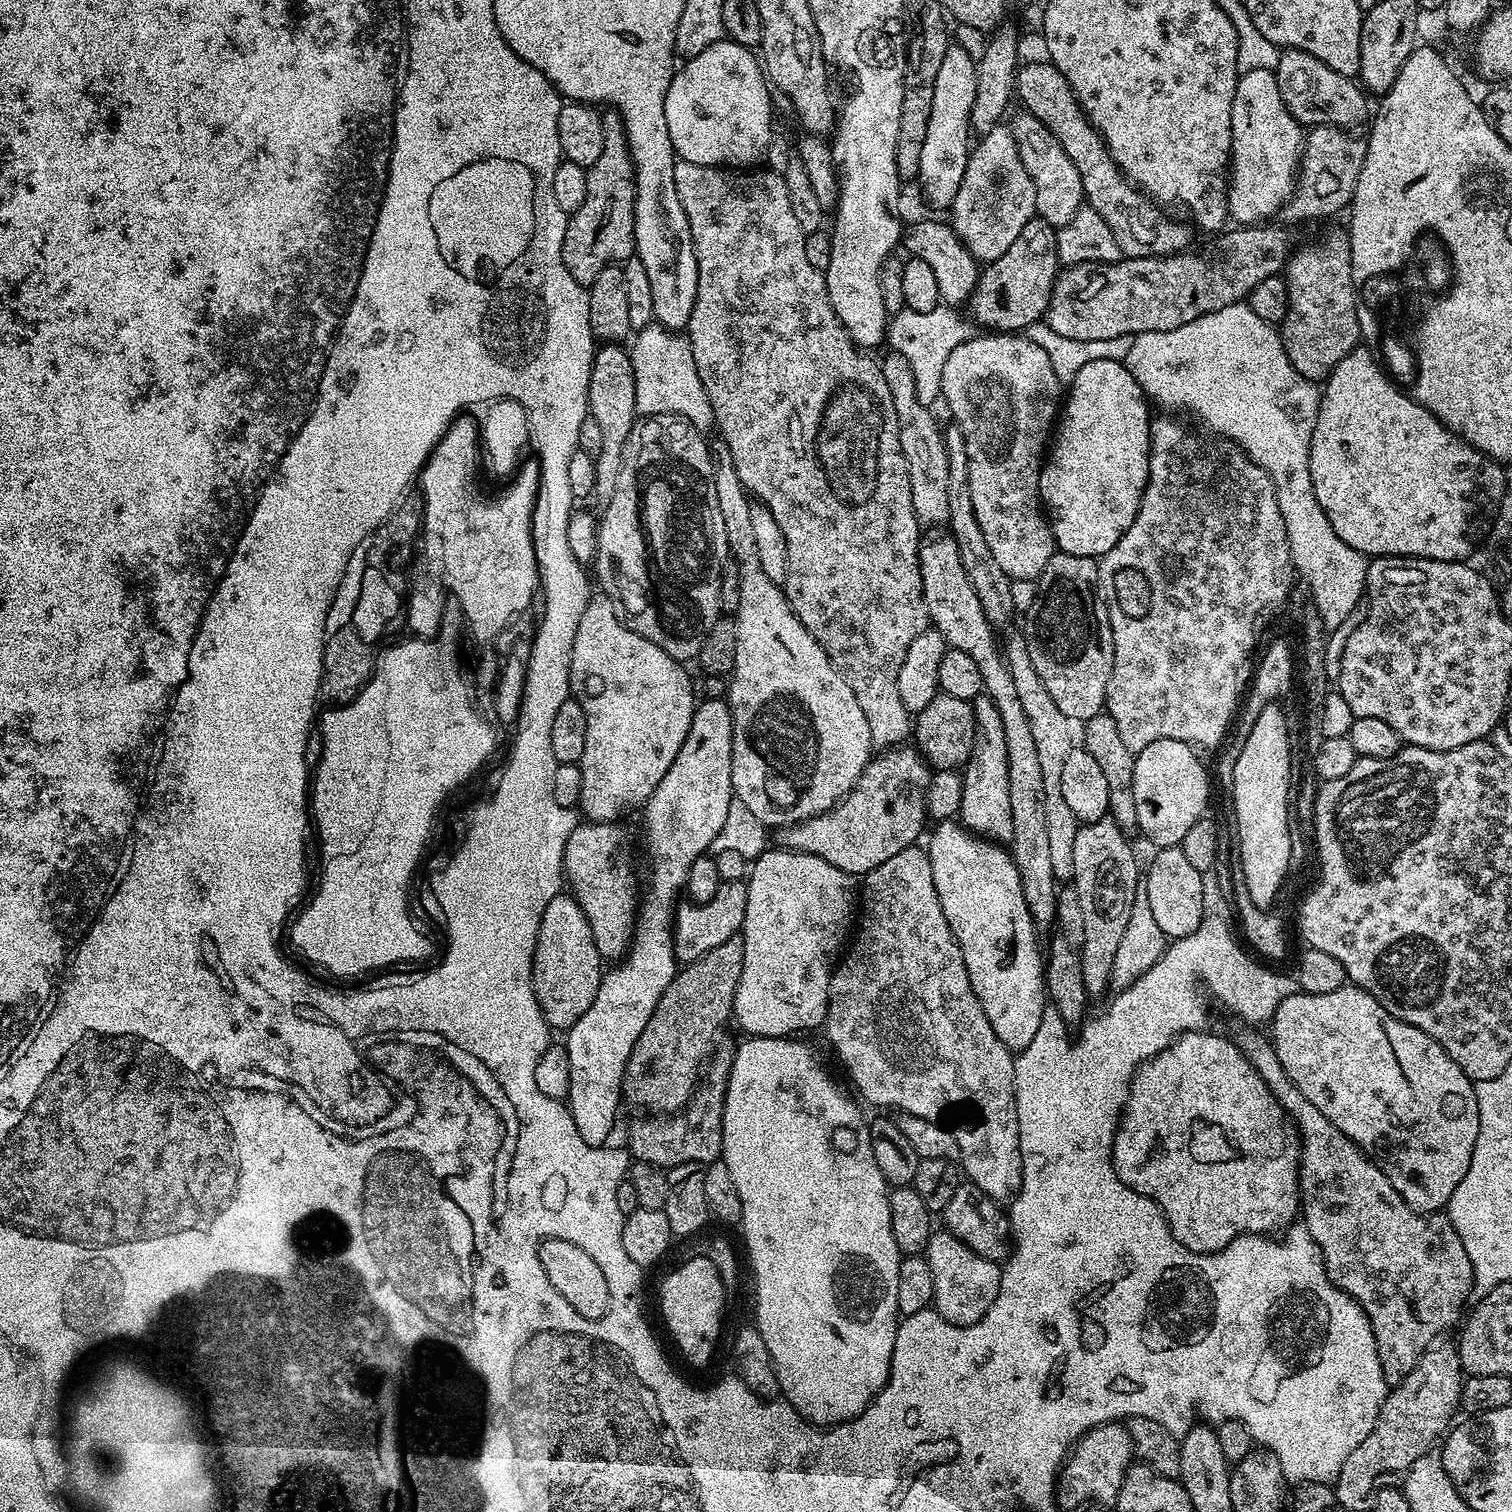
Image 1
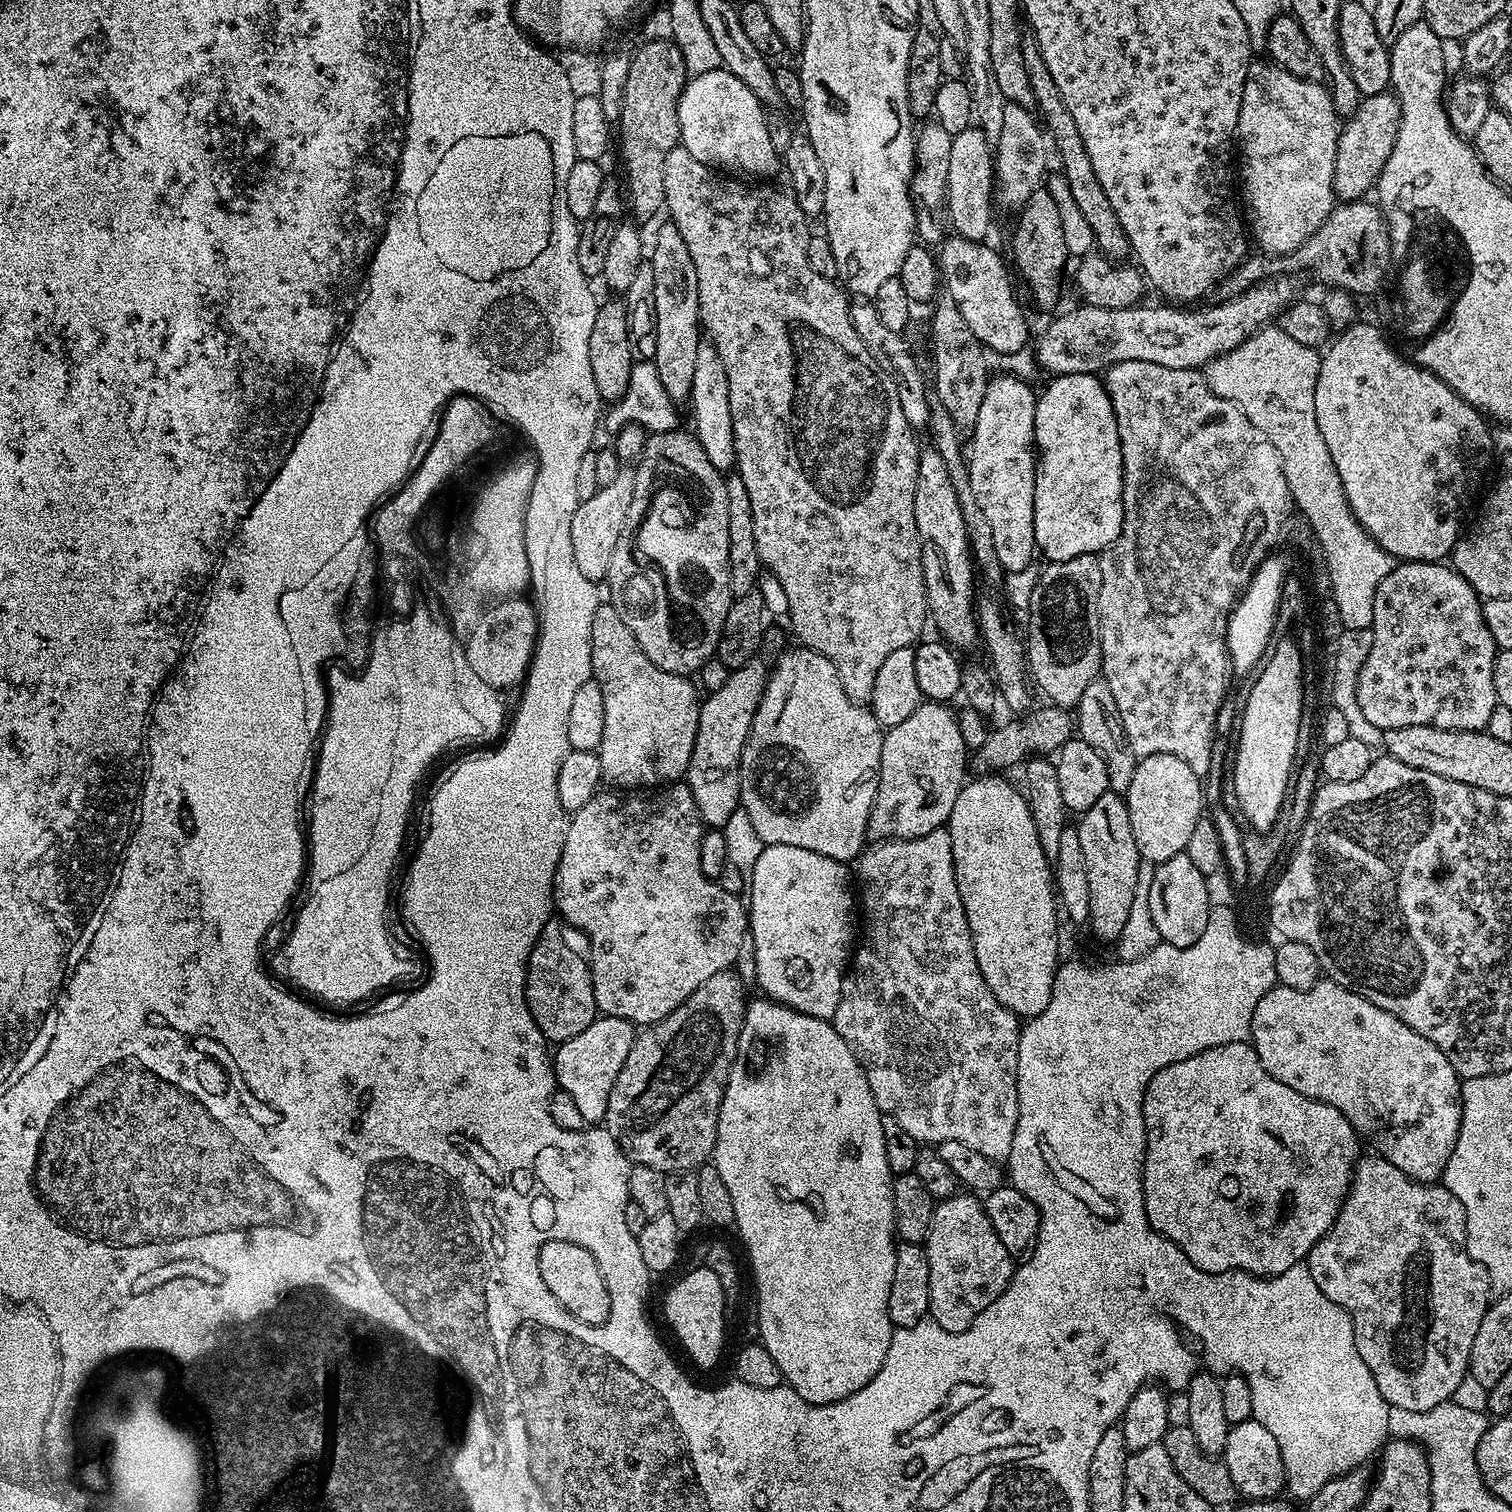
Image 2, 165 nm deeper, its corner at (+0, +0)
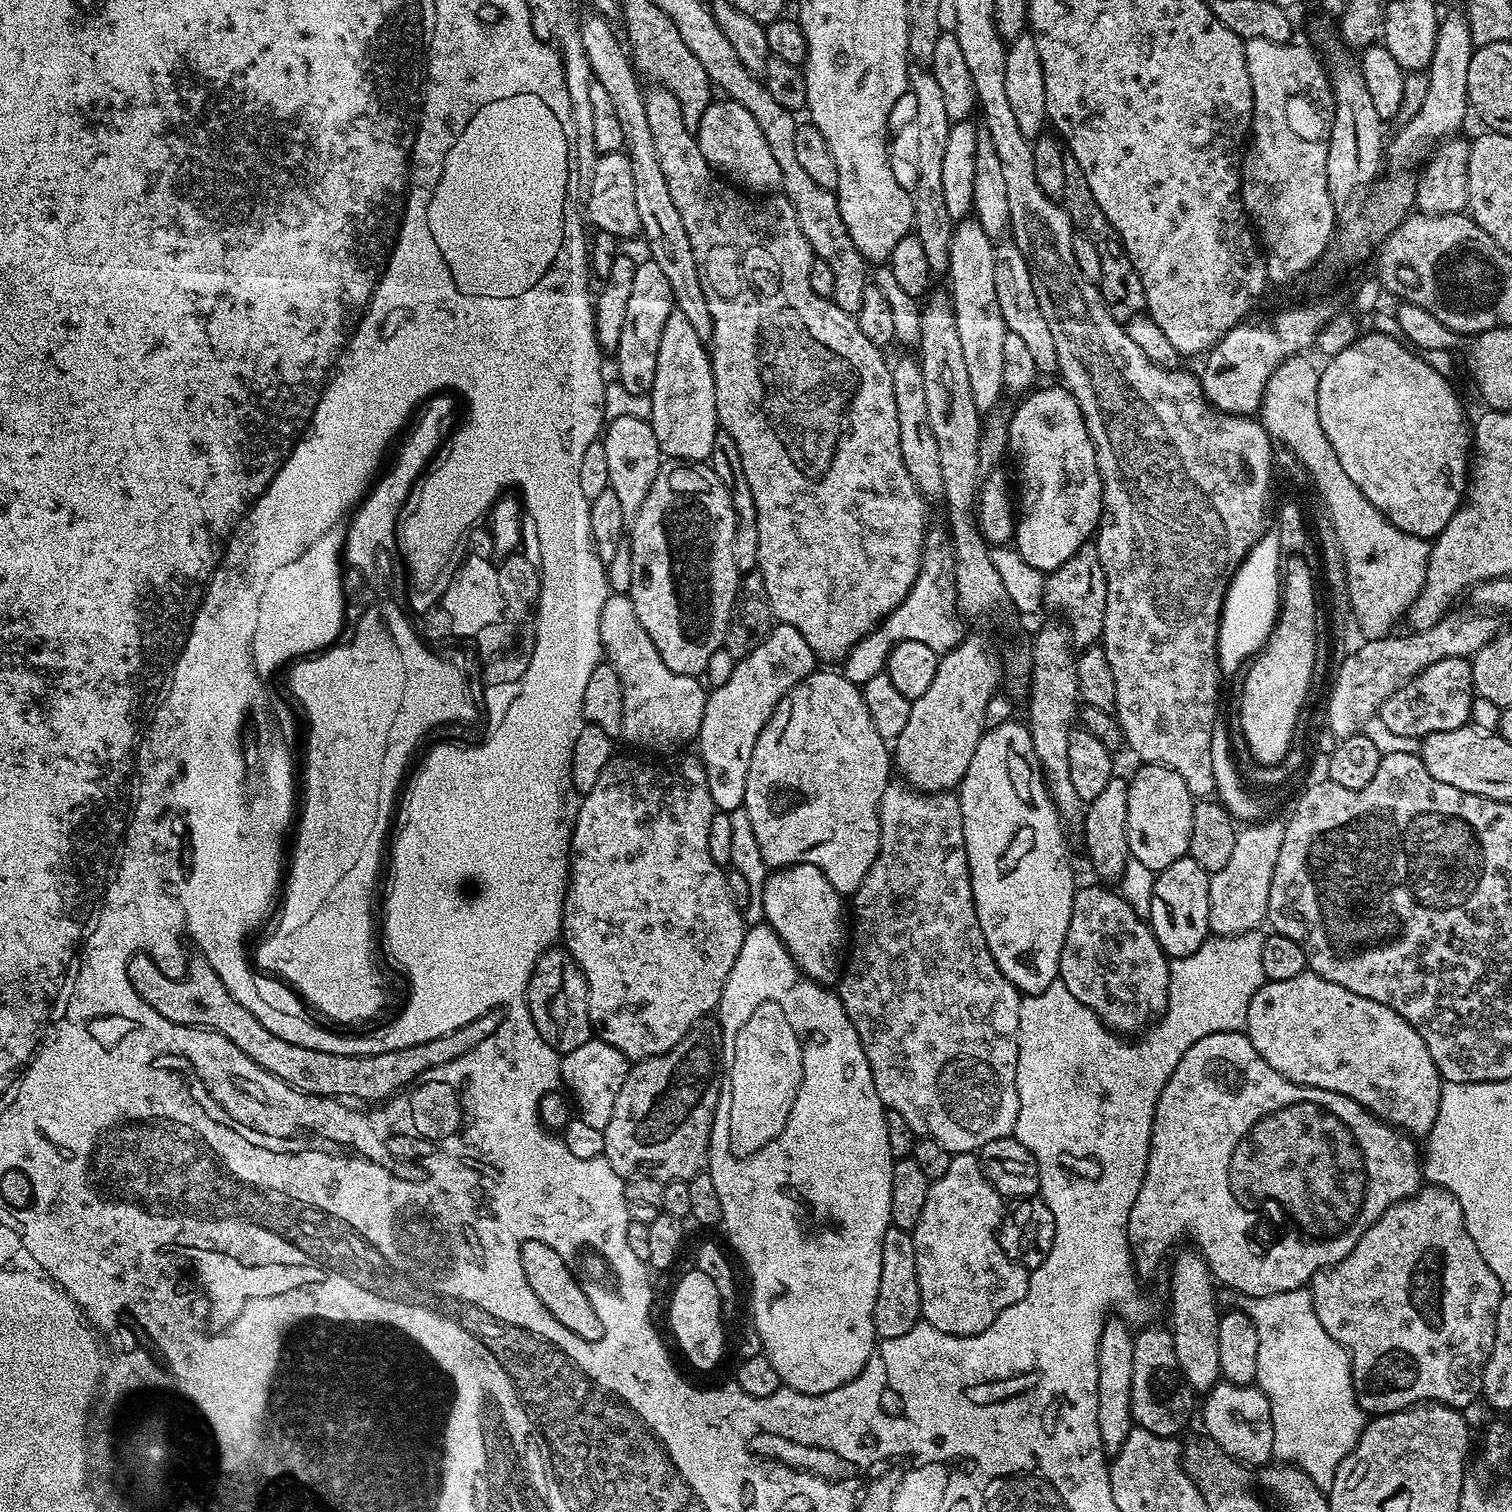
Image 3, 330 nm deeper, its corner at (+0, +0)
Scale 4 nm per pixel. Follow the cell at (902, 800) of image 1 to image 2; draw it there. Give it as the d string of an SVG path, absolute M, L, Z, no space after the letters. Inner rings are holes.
M921 702L918 710L914 710L914 714L906 718L906 722L898 722L898 726L884 732L880 781L876 801L868 819L868 836L873 841L922 838L922 834L930 834L930 830L938 830L947 825L950 810L954 810L954 802L958 802L958 794L966 783L964 771L969 771L970 768L970 749L966 742L962 742L958 715L948 708L951 707L944 702Z

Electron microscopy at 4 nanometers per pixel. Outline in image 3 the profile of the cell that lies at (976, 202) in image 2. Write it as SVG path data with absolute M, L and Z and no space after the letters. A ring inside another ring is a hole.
M965 218L953 227L948 251L947 287L952 297L958 338L962 342L970 390L974 394L974 406L982 414L995 413L1000 395L1006 392L1002 378L1002 341L1009 330L1004 324L1002 309L998 307L998 294L994 294L995 253L996 244L974 218Z

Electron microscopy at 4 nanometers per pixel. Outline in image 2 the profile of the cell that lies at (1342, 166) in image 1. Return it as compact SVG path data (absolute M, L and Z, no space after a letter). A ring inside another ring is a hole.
M1391 91L1379 92L1373 96L1365 96L1360 101L1355 110L1353 110L1351 116L1347 117L1343 121L1342 127L1339 129L1336 137L1336 173L1334 174L1334 180L1332 182L1332 188L1336 191L1337 197L1341 201L1351 202L1367 197L1367 192L1371 193L1376 186L1376 179L1382 174L1382 170L1386 166L1386 158L1390 158L1390 150L1394 150L1394 142L1398 138L1398 126L1400 125L1400 104L1396 101L1395 95Z

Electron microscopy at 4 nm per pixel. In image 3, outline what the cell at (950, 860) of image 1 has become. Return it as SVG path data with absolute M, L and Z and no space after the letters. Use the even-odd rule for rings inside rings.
M1015 719L1007 720L1002 726L990 728L985 731L978 742L978 750L974 750L974 758L970 758L970 770L962 778L958 795L962 806L962 826L966 838L966 858L970 870L970 882L974 894L974 906L978 914L978 926L982 926L982 934L986 938L986 946L990 946L990 954L1002 970L1006 982L1010 982L1024 996L1033 996L1046 986L1057 983L1060 974L1060 959L1062 958L1062 942L1066 942L1066 930L1070 926L1070 914L1074 906L1078 881L1072 873L1072 860L1068 857L1068 840L1066 825L1060 819L1058 810L1052 801L1052 795L1048 793L1048 784L1044 780L1044 771L1040 768L1038 754L1034 754L1034 742L1028 733L1027 723L1016 724Z

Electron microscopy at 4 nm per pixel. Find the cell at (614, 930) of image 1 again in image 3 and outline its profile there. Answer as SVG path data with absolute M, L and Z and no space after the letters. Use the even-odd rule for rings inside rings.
M692 754L692 756L680 756L677 760L666 761L665 764L659 764L656 760L639 760L636 756L613 755L612 760L606 762L606 770L602 770L602 775L598 777L598 782L594 782L594 790L583 793L580 802L580 812L576 816L576 829L572 835L570 879L568 882L568 893L564 896L562 944L574 958L574 962L582 970L582 974L588 983L588 1013L590 1014L590 1022L592 1023L595 1039L614 1046L630 1062L639 1062L651 1056L666 1054L666 1050L670 1050L674 1046L678 1046L678 1042L682 1042L684 1035L690 1031L699 1020L703 1020L709 1014L715 1013L720 999L722 998L722 986L726 986L726 978L730 978L730 970L734 970L734 961L738 958L738 950L742 950L742 942L744 941L746 931L742 909L736 905L734 898L730 898L730 886L728 885L728 877L725 869L718 862L714 862L714 858L710 858L710 822L717 811L716 804L710 798L710 782L706 782L704 763L700 760L699 755L696 754Z

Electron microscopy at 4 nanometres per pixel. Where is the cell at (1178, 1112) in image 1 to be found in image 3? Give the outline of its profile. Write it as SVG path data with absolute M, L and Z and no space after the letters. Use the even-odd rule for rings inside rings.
M1243 1031L1206 1034L1206 1038L1198 1038L1198 1042L1194 1042L1194 1046L1190 1046L1186 1054L1182 1054L1182 1062L1174 1066L1174 1074L1170 1074L1170 1082L1166 1082L1154 1110L1146 1174L1142 1178L1138 1198L1134 1198L1134 1206L1130 1206L1128 1219L1128 1245L1132 1251L1132 1263L1136 1265L1136 1275L1140 1278L1150 1275L1159 1266L1160 1259L1169 1255L1168 1248L1175 1249L1175 1244L1183 1236L1189 1236L1196 1243L1193 1244L1195 1251L1208 1263L1213 1277L1221 1285L1224 1283L1226 1287L1241 1292L1241 1297L1269 1296L1303 1288L1315 1272L1342 1262L1342 1258L1346 1258L1346 1254L1354 1250L1358 1238L1366 1234L1369 1226L1380 1219L1380 1215L1391 1204L1397 1204L1399 1200L1405 1200L1420 1191L1422 1156L1418 1148L1416 1152L1416 1144L1417 1141L1407 1132L1385 1124L1358 1102L1342 1094L1302 1086L1282 1078L1282 1074L1278 1074L1278 1070L1274 1070L1274 1066L1270 1066L1270 1062L1266 1062L1266 1058L1262 1058L1258 1050L1254 1050L1250 1038Z

